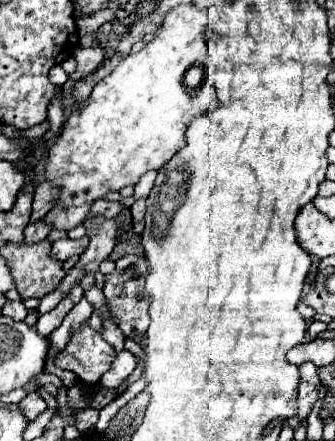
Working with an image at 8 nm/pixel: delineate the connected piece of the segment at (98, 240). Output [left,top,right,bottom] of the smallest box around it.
[38,216,116,314]

